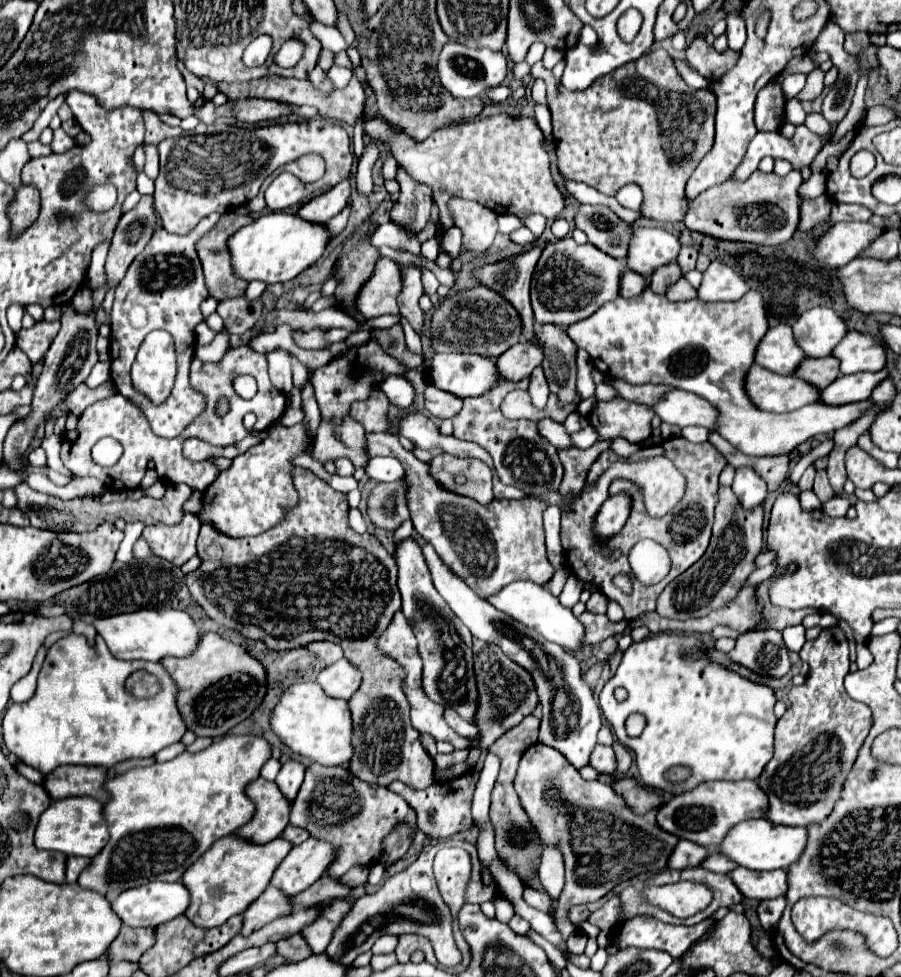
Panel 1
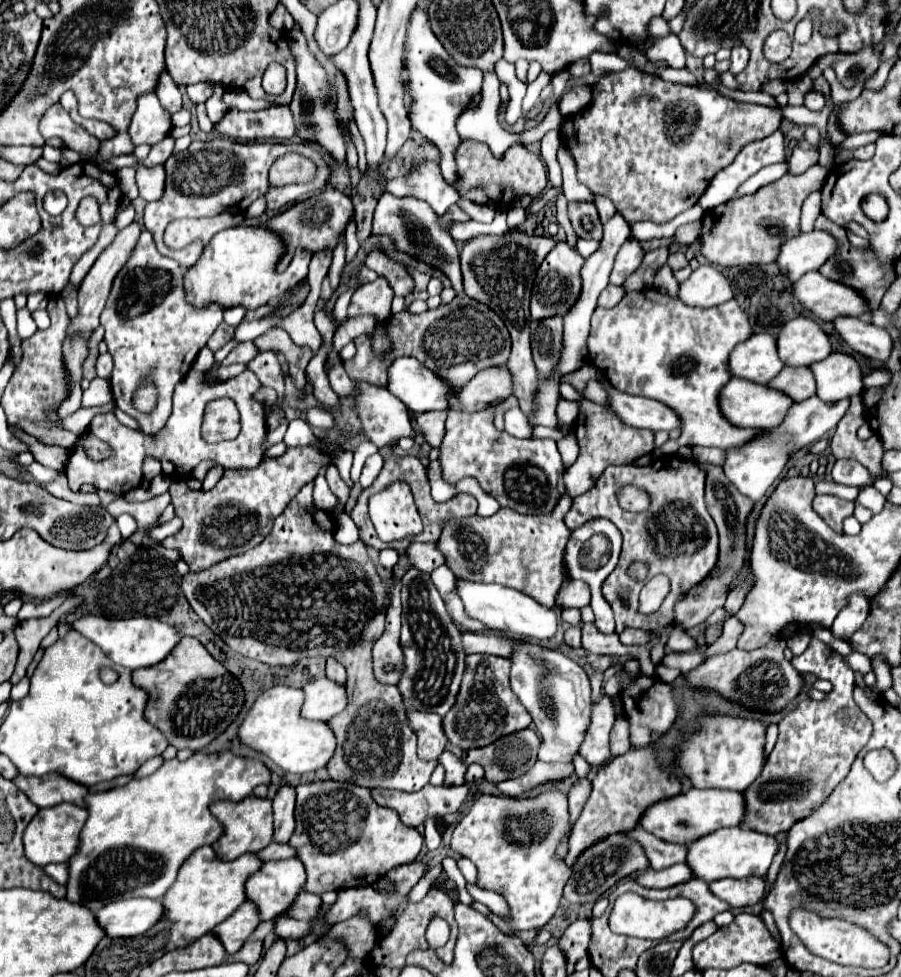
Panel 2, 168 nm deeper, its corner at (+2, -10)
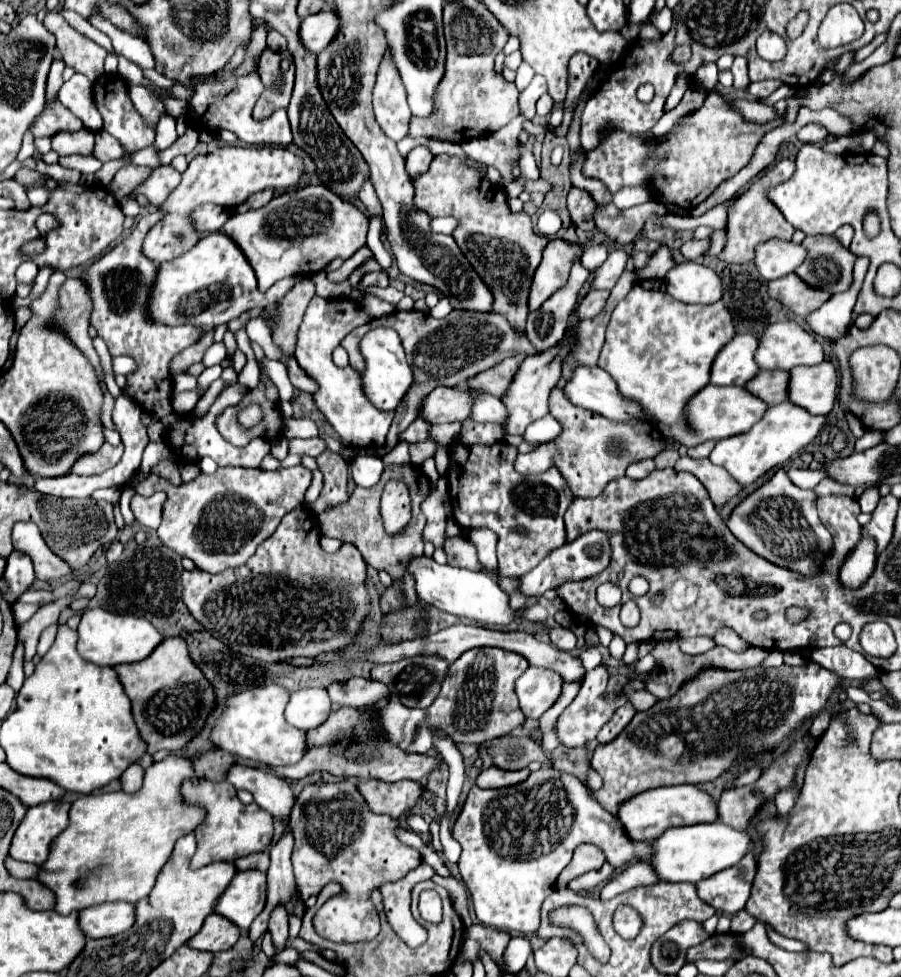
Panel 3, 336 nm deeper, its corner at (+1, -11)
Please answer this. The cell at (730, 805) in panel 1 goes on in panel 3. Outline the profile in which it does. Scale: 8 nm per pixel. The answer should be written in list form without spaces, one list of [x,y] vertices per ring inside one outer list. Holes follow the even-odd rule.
[[[669,786],[659,790],[649,790],[643,794],[637,794],[635,798],[627,800],[623,808],[619,808],[619,818],[631,838],[637,840],[657,840],[665,830],[677,828],[677,826],[693,826],[699,822],[715,822],[719,818],[717,802],[713,796],[703,792],[697,786]]]

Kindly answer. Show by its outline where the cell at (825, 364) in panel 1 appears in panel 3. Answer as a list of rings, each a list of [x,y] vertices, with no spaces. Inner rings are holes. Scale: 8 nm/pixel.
[[[763,370],[755,382],[747,384],[747,388],[769,406],[775,406],[785,402],[789,396],[789,374],[783,370]]]

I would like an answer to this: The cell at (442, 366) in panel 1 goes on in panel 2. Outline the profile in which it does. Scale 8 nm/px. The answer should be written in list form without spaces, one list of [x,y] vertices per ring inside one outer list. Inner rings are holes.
[[[396,357],[388,367],[386,389],[394,393],[412,413],[446,409],[448,395],[454,391],[432,371],[412,357]]]

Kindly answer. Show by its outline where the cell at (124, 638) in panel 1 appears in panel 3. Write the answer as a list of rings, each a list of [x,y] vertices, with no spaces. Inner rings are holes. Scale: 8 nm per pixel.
[[[103,608],[85,610],[79,622],[79,654],[99,666],[119,666],[145,660],[155,646],[163,642],[163,634],[144,616],[119,615],[105,612]]]

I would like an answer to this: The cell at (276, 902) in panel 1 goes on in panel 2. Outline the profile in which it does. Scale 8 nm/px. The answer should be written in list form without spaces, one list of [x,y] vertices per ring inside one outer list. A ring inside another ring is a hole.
[[[250,901],[242,903],[222,925],[216,925],[212,931],[222,941],[226,953],[236,953],[242,943],[258,927],[258,913]]]

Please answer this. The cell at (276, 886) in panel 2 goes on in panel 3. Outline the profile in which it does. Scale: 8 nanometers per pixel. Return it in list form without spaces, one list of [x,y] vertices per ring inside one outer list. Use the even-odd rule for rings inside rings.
[[[261,870],[237,872],[231,886],[219,898],[217,914],[227,916],[231,922],[247,930],[253,920],[263,912],[267,902],[267,874]]]

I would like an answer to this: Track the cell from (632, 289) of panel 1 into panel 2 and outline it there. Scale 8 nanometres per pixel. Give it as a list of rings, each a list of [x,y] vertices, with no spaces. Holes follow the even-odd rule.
[[[608,285],[608,287],[600,293],[600,297],[598,297],[598,305],[600,305],[600,307],[614,307],[614,305],[620,303],[620,299],[622,299],[624,295],[626,295],[626,293],[624,293],[622,287]]]

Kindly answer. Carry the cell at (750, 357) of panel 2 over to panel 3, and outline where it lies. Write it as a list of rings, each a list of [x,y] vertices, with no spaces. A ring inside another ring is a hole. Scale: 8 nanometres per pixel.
[[[737,334],[731,344],[723,346],[715,366],[711,366],[711,384],[717,386],[745,386],[759,374],[755,352],[759,338],[753,334]]]

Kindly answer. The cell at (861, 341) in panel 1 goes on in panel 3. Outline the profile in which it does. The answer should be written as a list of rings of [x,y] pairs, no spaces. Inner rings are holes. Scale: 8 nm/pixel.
[[[825,360],[817,366],[797,366],[791,374],[789,400],[807,408],[811,414],[829,414],[837,402],[839,370]]]

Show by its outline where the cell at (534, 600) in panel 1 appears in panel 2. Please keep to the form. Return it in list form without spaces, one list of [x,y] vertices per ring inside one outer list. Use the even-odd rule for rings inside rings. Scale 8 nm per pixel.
[[[458,577],[456,593],[462,599],[466,615],[474,617],[476,621],[482,621],[482,625],[486,625],[488,629],[502,631],[502,633],[514,633],[514,635],[534,639],[534,641],[552,639],[556,633],[558,617],[556,617],[554,609],[548,609],[548,607],[536,603],[532,597],[528,597],[516,589],[502,587],[496,583],[474,583],[474,581],[466,581],[466,579]]]

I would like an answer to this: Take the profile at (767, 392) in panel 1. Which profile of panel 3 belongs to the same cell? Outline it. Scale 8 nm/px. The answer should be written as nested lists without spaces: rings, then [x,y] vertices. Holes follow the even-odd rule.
[[[709,384],[699,394],[695,394],[695,398],[691,398],[687,406],[687,426],[667,428],[659,424],[659,430],[663,432],[663,436],[673,436],[677,442],[689,448],[705,440],[721,440],[721,438],[741,434],[743,430],[749,430],[751,426],[755,426],[755,422],[759,422],[759,418],[765,416],[767,408],[769,406],[761,398],[755,398],[747,388]]]

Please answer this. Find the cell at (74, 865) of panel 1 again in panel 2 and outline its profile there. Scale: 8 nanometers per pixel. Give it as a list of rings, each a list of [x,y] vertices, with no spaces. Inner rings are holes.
[[[50,863],[44,867],[44,873],[48,877],[52,877],[56,883],[66,885],[66,881],[68,881],[68,865],[66,863]]]

